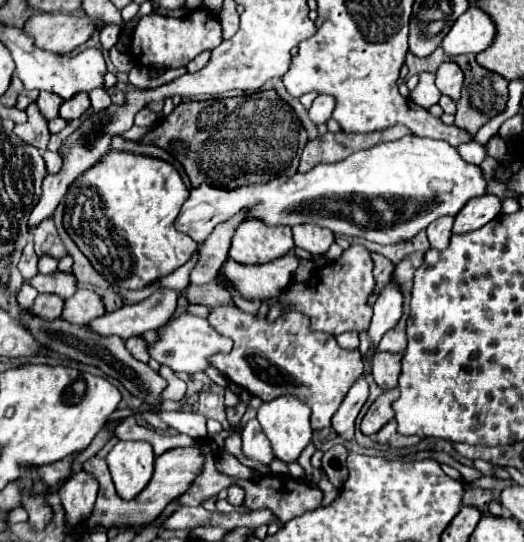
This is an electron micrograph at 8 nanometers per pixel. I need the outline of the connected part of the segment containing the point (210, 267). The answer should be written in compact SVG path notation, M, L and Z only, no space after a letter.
M241 209L237 215L233 215L229 221L217 225L217 229L213 229L213 233L209 235L209 239L205 243L201 243L201 259L195 265L195 269L191 271L191 285L205 285L209 281L213 281L213 277L217 275L217 271L223 267L223 263L227 261L227 253L231 247L231 239L235 235L237 225L245 219L247 211Z

